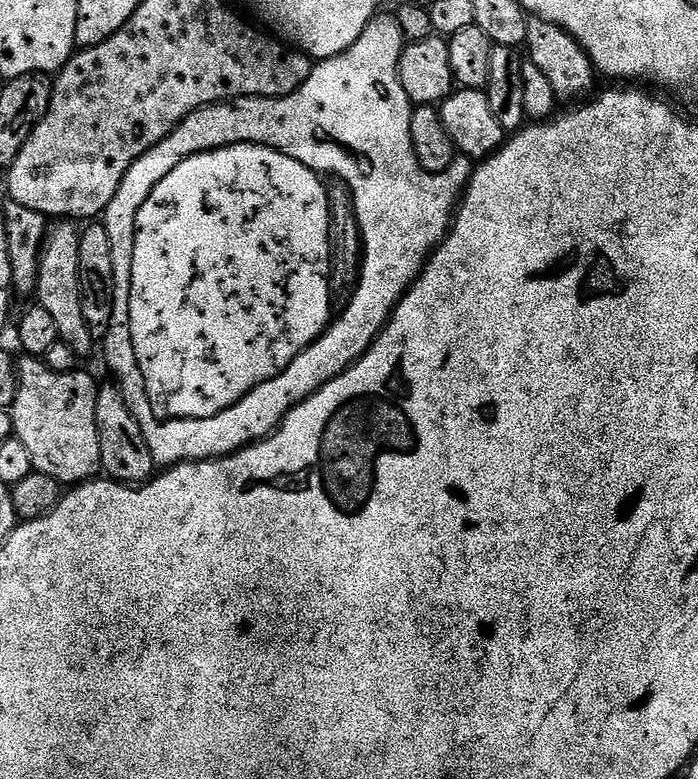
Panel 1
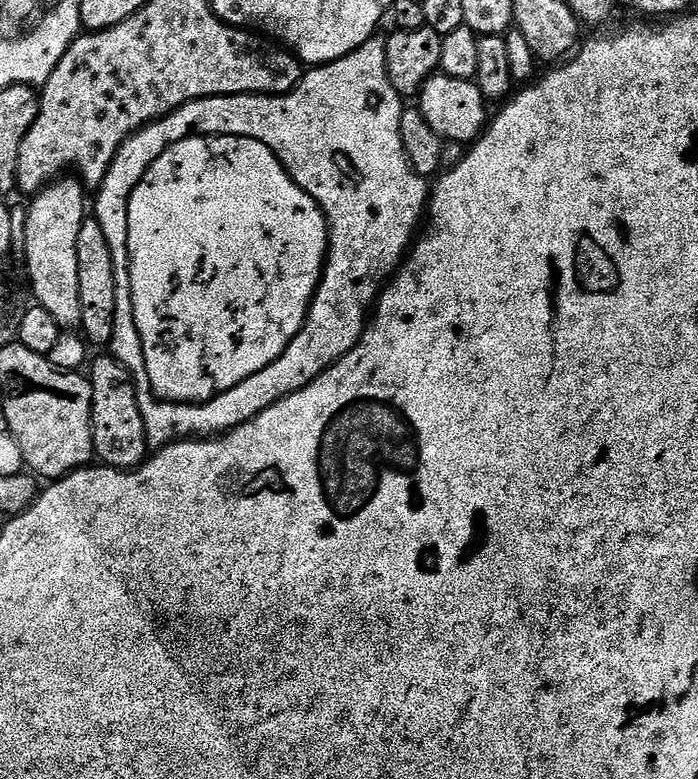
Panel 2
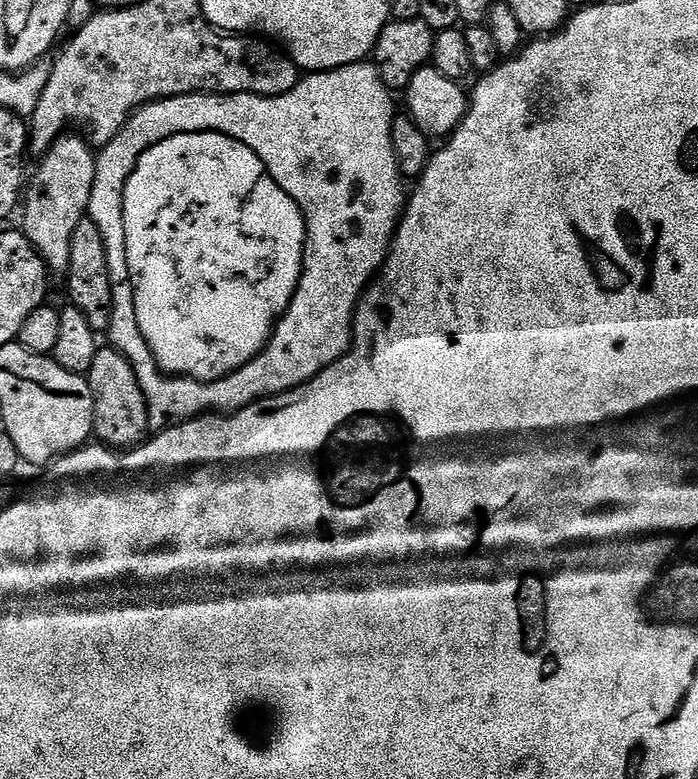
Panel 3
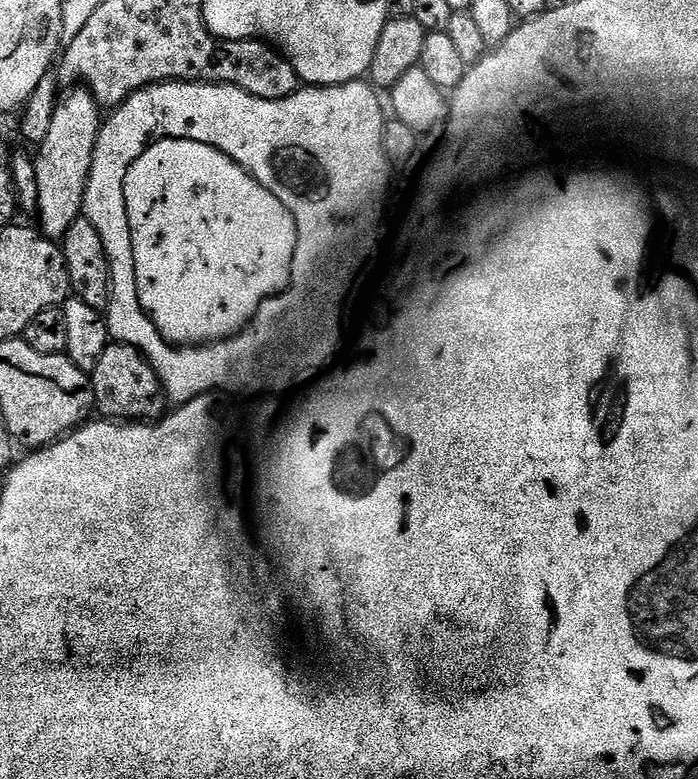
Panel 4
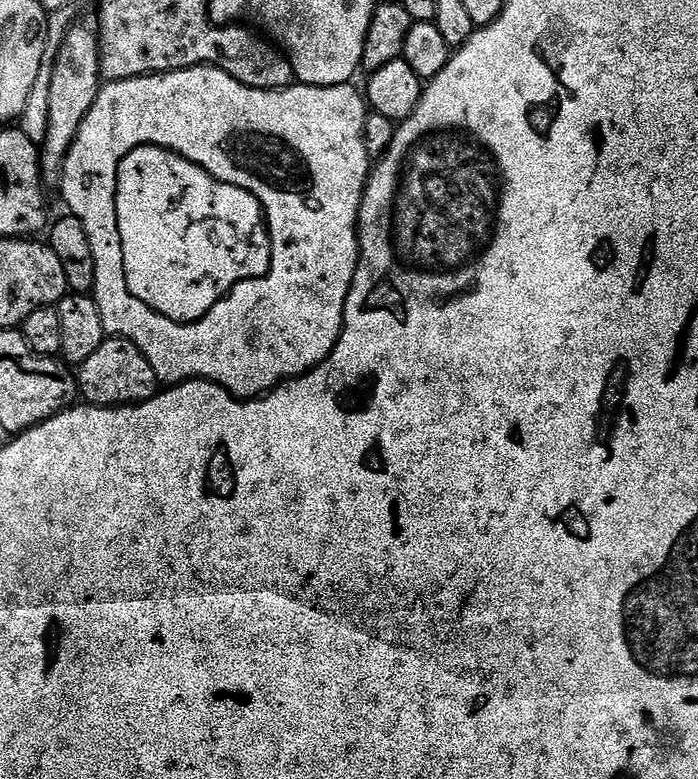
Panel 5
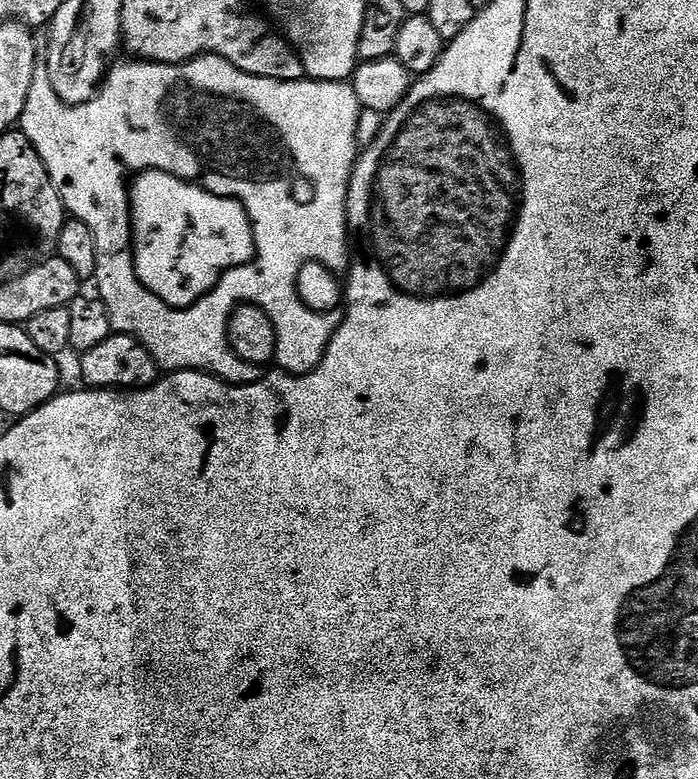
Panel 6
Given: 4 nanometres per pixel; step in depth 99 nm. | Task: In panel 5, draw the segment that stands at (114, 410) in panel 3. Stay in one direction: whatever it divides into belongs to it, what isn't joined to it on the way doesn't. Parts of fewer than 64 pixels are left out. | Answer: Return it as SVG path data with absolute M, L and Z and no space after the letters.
M105 338L102 346L86 358L86 362L78 365L78 392L85 396L92 406L110 408L126 404L141 404L143 400L154 398L161 391L162 385L158 374L154 374L154 366L138 350L138 346L129 340Z

